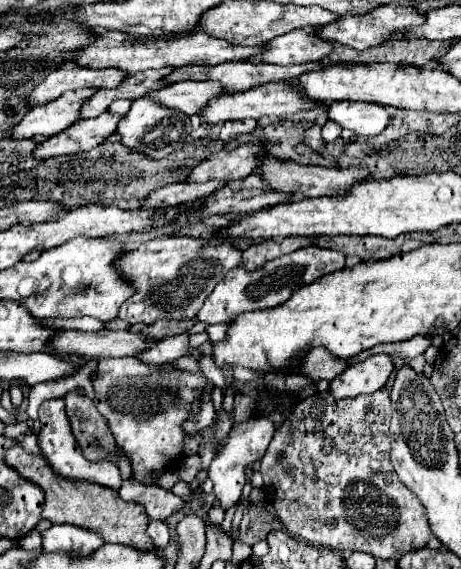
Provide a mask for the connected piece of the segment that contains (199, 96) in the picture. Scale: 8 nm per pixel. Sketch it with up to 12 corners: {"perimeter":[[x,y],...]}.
{"perimeter":[[180,81],[148,99],[196,115],[210,97],[232,91],[214,81]]}

